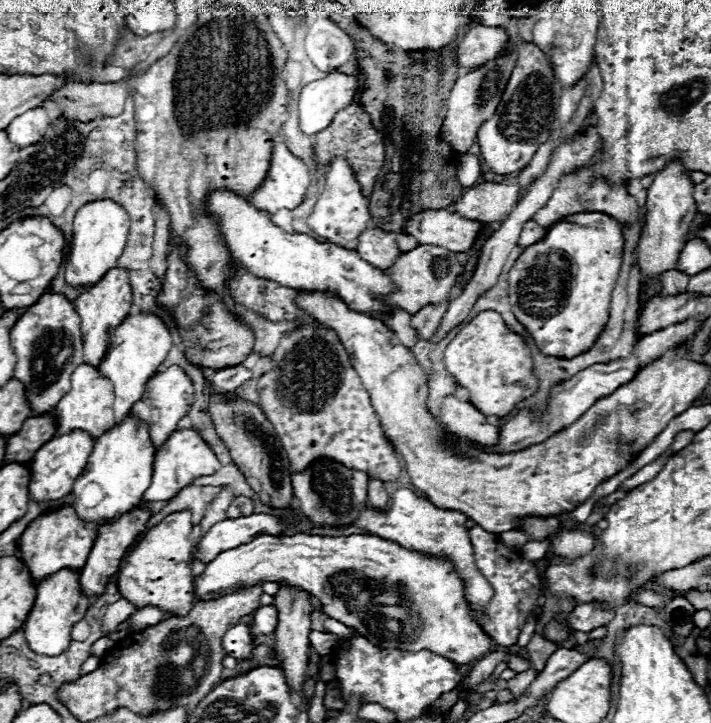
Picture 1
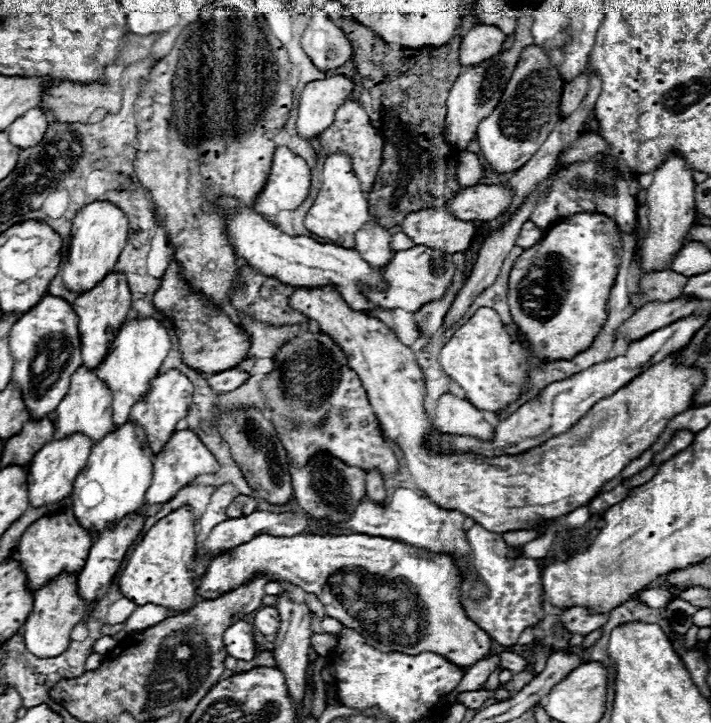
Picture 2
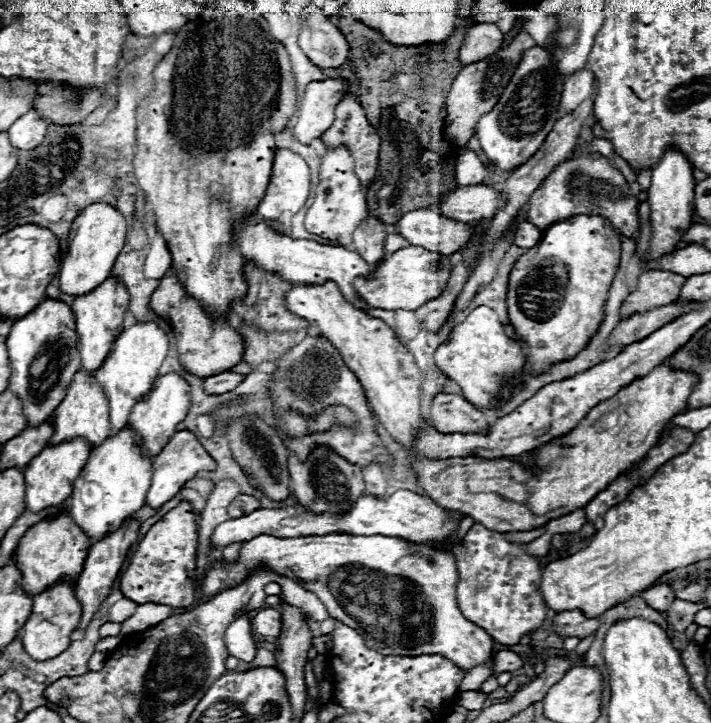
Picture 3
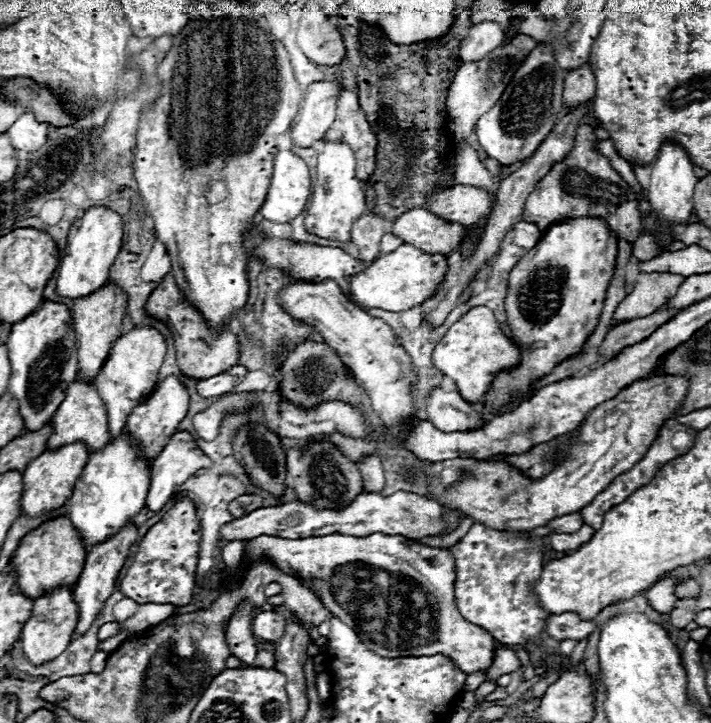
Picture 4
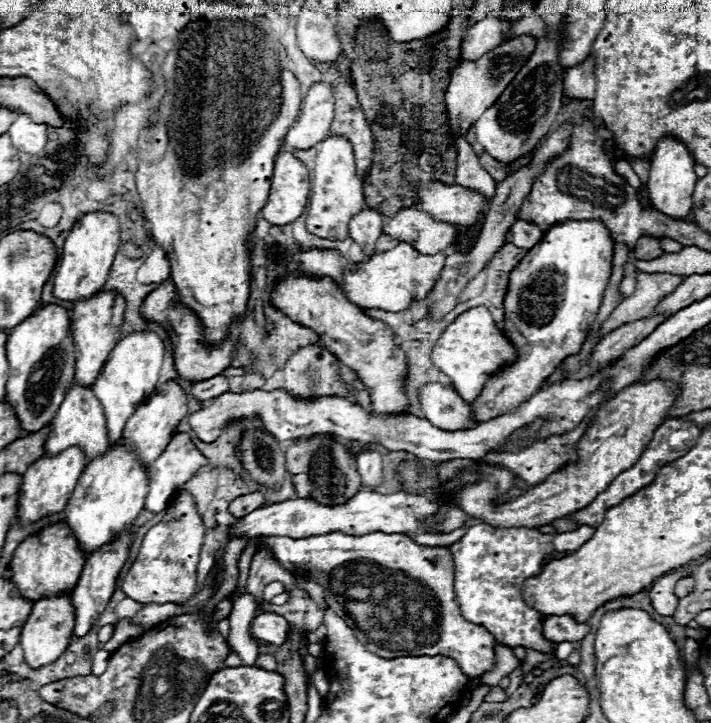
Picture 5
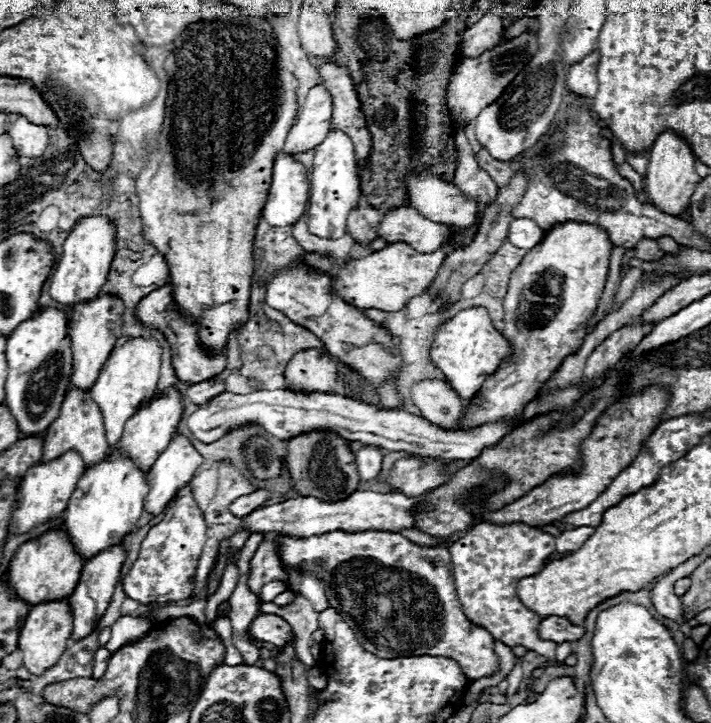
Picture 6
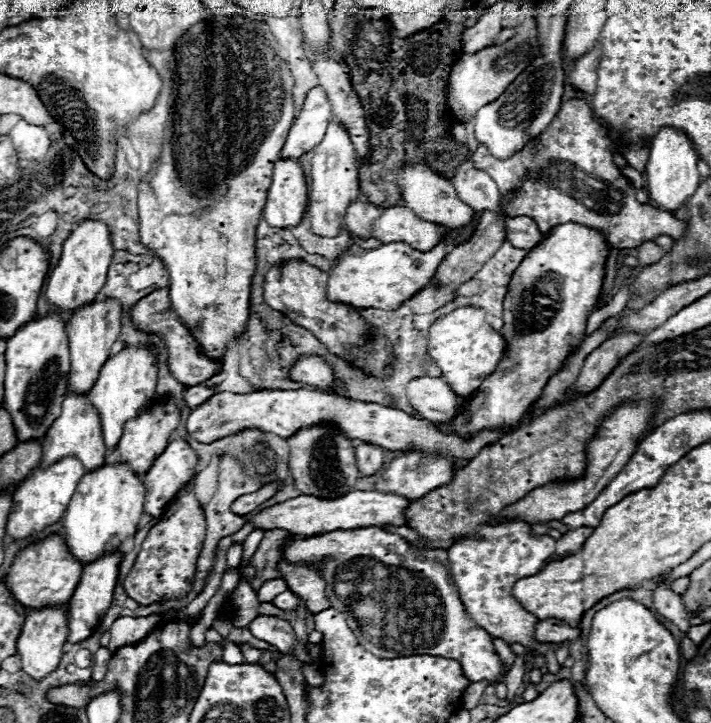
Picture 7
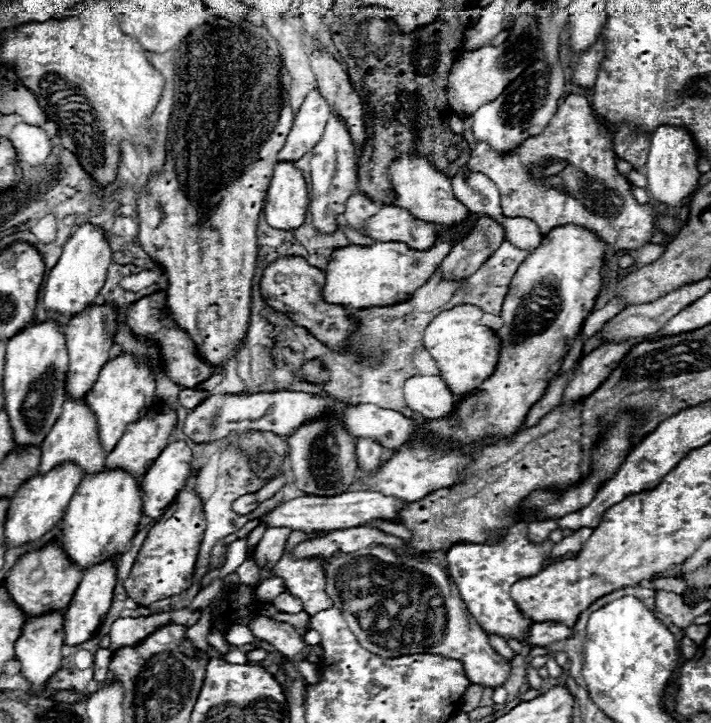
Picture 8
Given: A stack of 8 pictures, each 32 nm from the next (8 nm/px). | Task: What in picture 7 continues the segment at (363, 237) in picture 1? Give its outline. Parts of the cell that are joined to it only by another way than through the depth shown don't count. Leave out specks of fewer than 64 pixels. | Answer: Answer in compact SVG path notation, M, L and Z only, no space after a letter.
M364 198L356 200L350 204L346 212L346 230L356 234L358 238L366 240L372 238L372 222L380 216L380 208L366 202Z

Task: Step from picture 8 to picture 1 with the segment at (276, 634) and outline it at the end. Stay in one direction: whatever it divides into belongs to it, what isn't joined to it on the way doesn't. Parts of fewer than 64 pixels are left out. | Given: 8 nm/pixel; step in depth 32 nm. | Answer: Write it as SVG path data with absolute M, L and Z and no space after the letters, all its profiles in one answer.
M260 606L254 612L254 622L252 622L254 630L262 634L274 634L276 624L278 624L278 612L274 606Z

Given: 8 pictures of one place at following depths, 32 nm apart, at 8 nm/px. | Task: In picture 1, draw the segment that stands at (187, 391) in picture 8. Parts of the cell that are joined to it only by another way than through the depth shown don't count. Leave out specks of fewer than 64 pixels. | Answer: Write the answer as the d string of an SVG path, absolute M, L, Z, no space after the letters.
M238 364L238 366L230 366L230 368L222 368L222 370L212 372L208 376L208 382L218 392L232 392L232 390L236 390L242 382L246 382L252 376L254 376L252 370L248 370L242 364Z

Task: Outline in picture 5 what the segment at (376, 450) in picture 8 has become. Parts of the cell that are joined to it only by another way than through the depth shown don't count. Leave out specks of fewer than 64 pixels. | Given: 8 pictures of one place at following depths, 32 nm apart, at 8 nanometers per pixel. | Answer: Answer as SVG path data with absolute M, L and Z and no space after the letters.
M372 450L372 452L360 452L358 456L358 472L362 476L362 484L368 488L378 488L384 482L382 476L382 456Z

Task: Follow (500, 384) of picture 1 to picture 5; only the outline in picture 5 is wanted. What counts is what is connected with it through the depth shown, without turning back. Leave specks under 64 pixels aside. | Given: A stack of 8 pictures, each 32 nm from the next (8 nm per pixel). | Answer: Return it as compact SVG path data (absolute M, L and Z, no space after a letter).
M484 306L470 308L468 312L460 314L440 336L440 340L434 344L432 350L432 362L434 366L450 376L456 392L466 400L474 402L482 390L484 384L504 366L516 360L516 348L510 344L510 340L502 334L502 330L496 326L492 314Z

